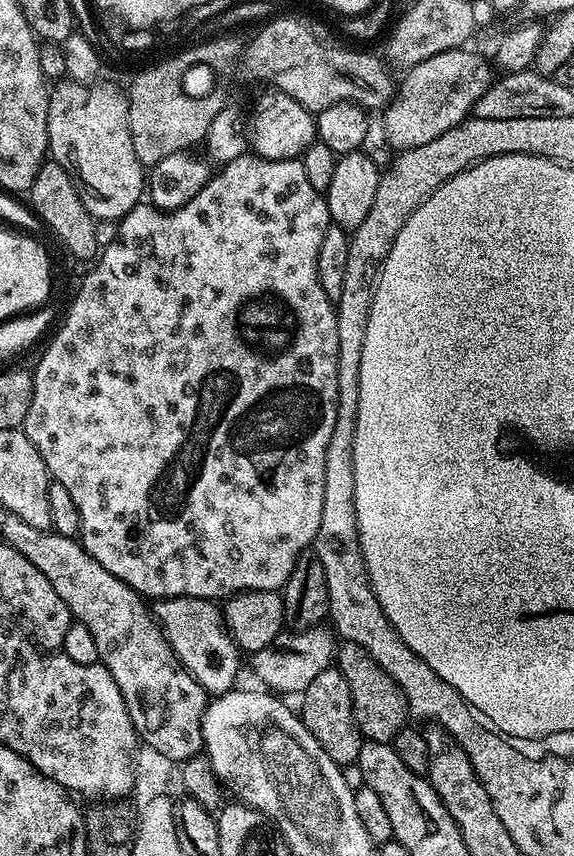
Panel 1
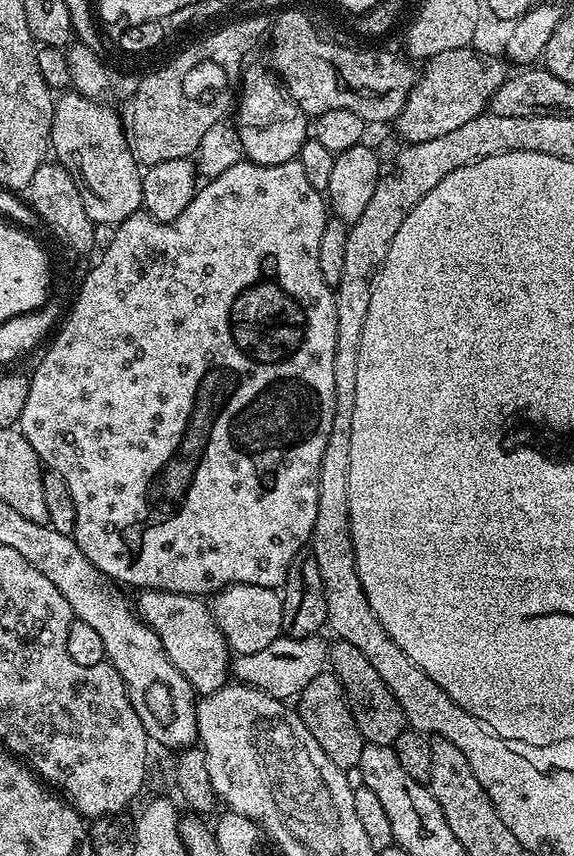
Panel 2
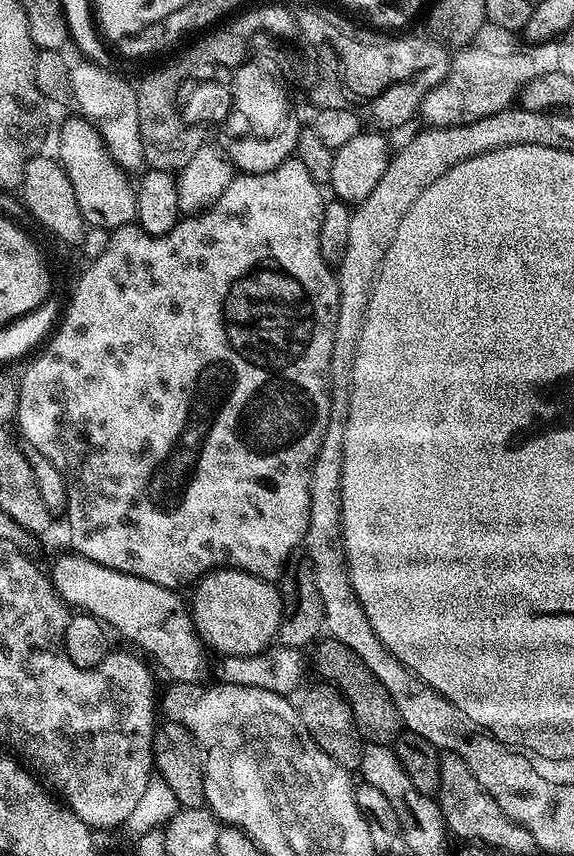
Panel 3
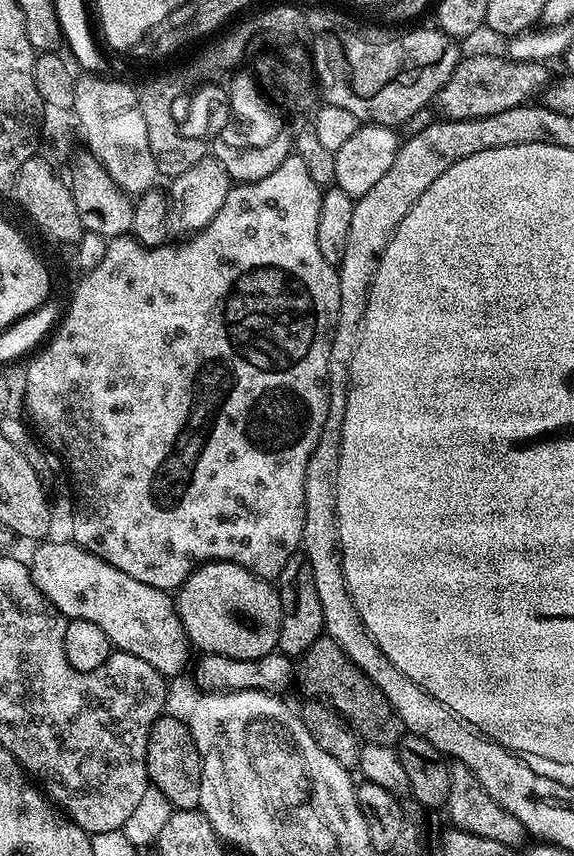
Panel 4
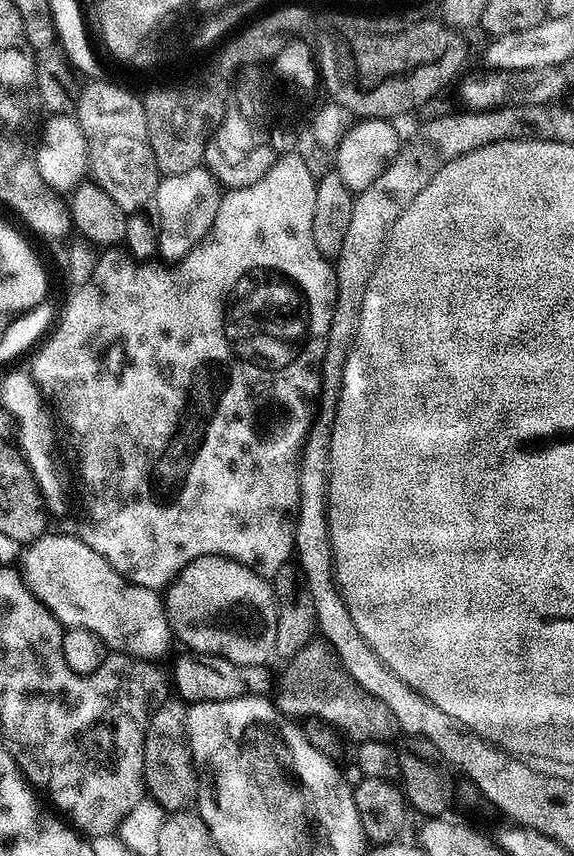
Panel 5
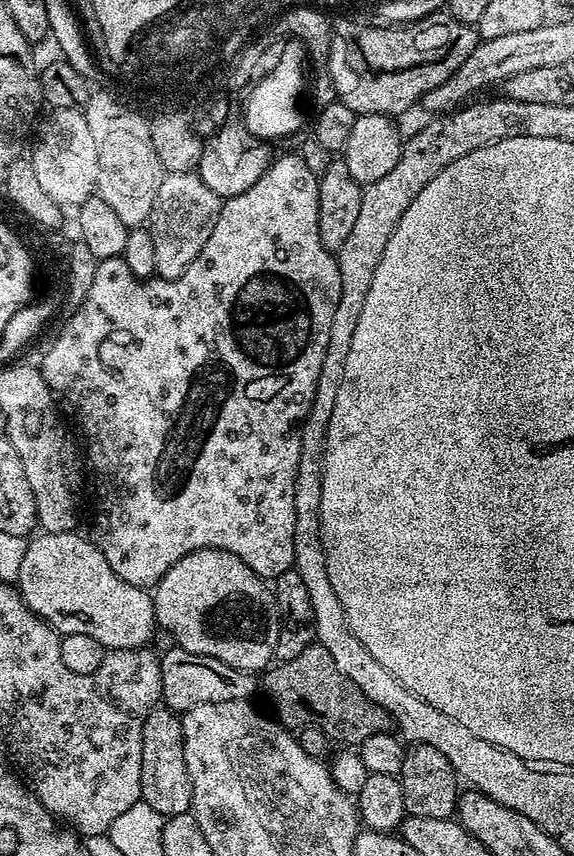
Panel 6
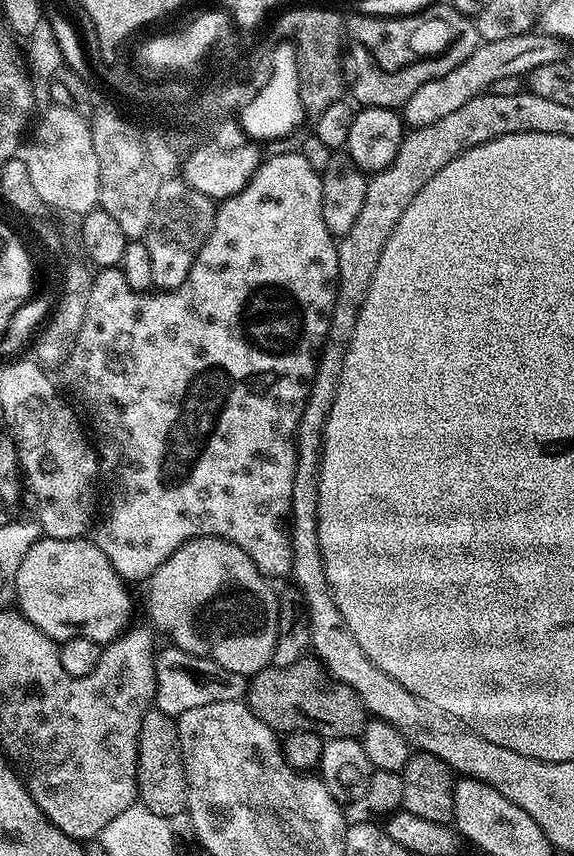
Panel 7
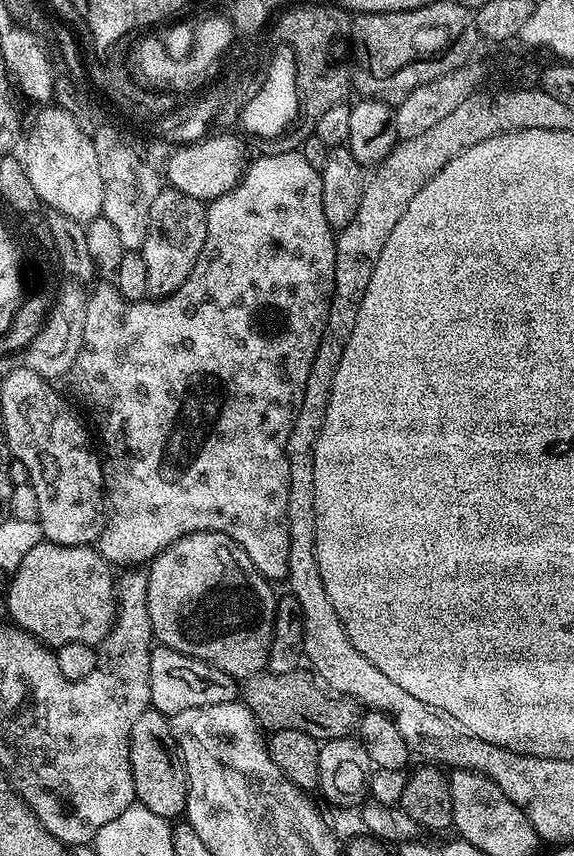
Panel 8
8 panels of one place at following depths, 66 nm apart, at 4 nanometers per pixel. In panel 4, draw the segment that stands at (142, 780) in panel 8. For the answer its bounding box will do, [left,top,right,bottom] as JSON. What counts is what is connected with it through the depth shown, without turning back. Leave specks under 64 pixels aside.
[147,714,201,810]

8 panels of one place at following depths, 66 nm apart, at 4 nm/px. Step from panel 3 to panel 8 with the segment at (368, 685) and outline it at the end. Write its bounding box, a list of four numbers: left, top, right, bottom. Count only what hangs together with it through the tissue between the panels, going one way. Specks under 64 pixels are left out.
[242,670,361,742]

